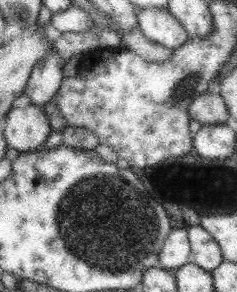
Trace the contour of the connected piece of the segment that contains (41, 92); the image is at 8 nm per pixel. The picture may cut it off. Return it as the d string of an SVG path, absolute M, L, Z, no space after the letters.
M54 50L37 61L31 69L23 93L29 99L29 104L43 107L47 101L51 101L63 80L62 66Z

